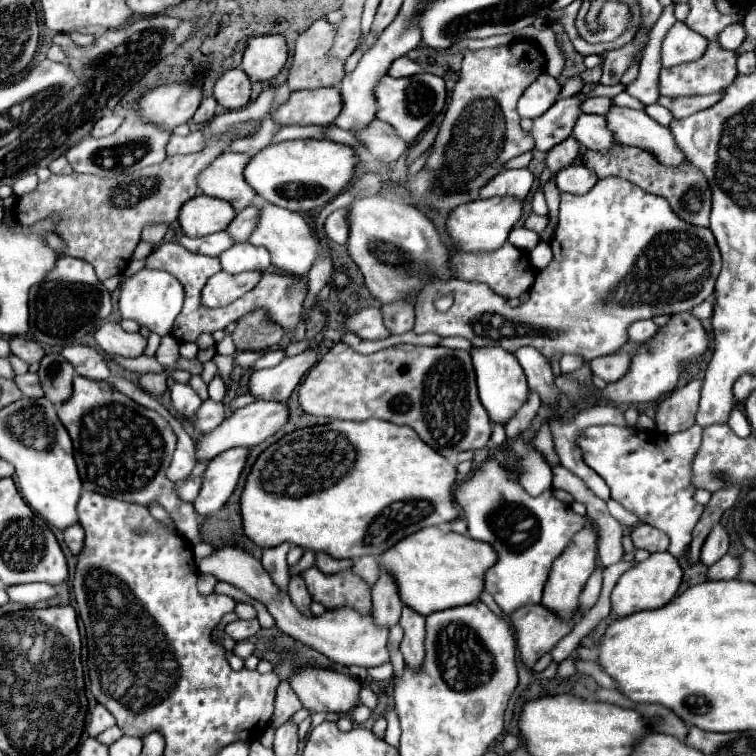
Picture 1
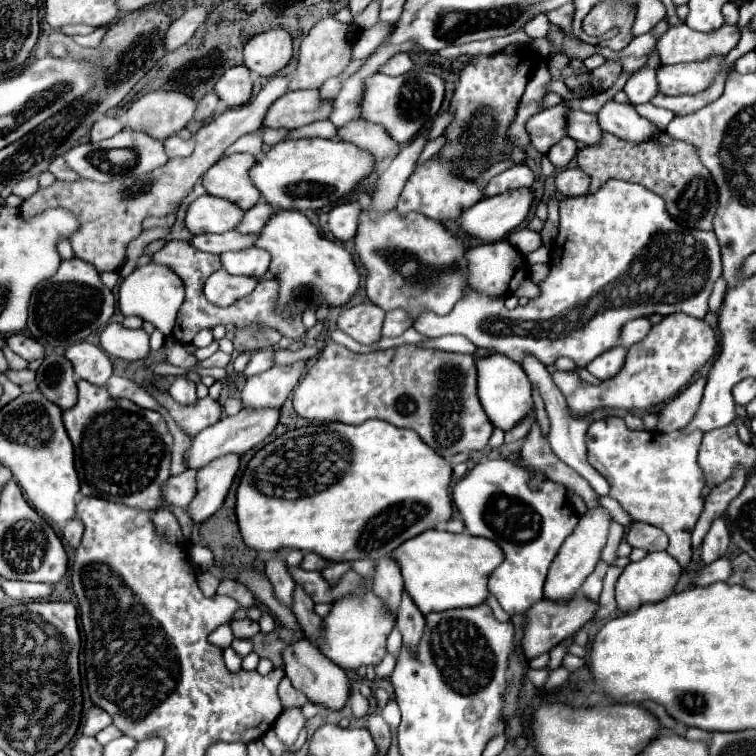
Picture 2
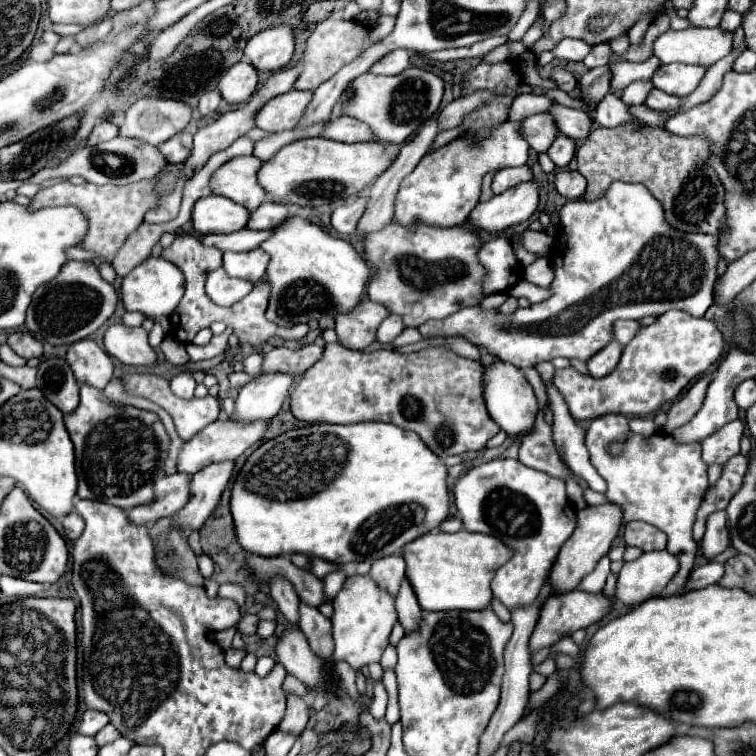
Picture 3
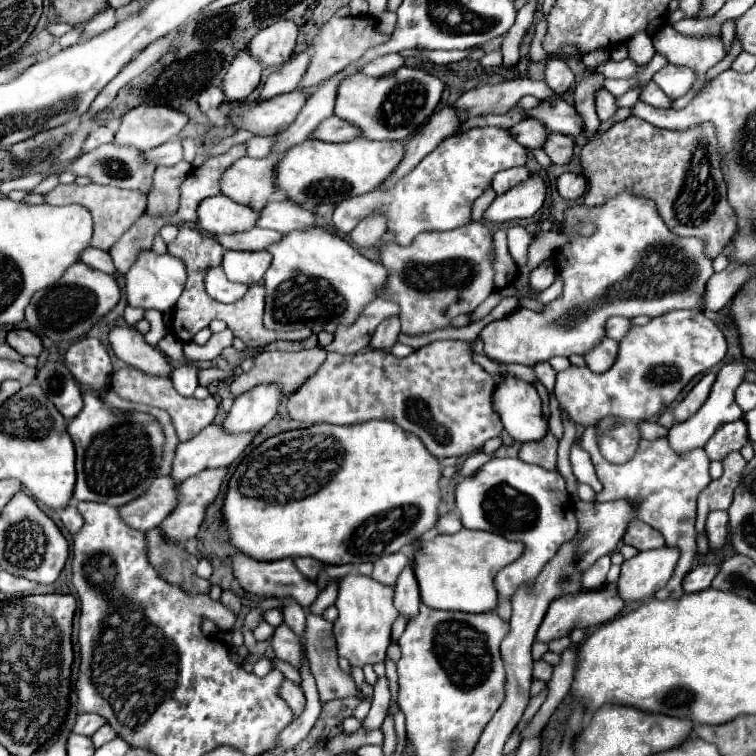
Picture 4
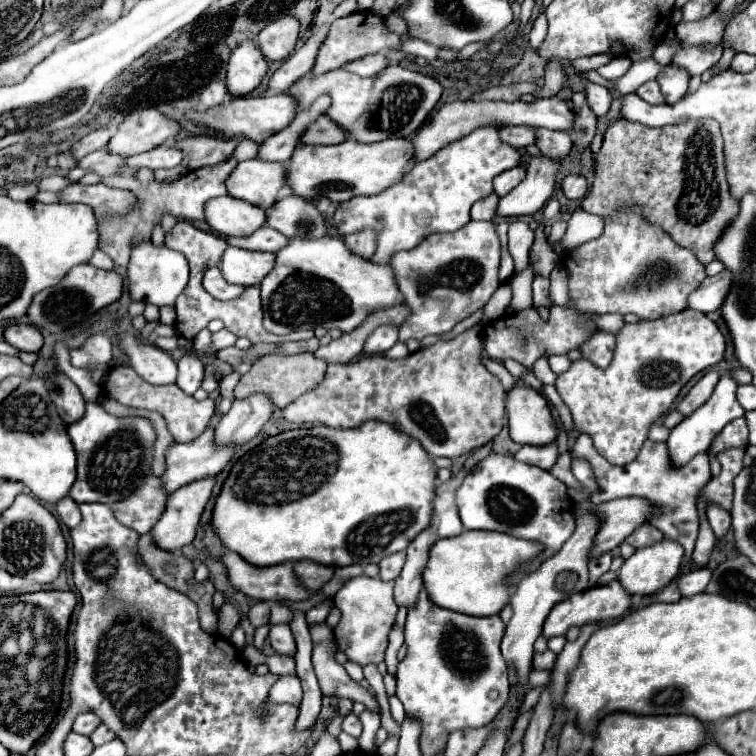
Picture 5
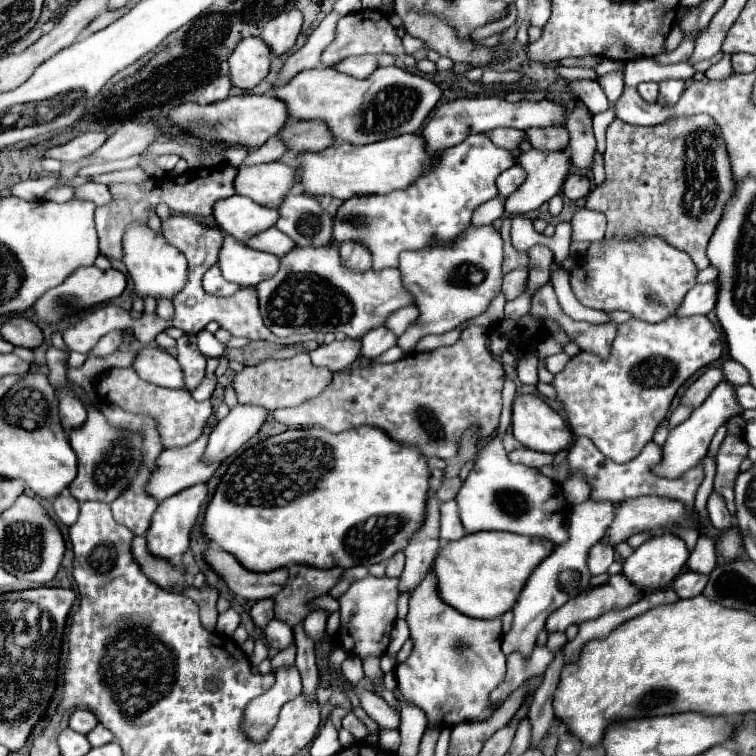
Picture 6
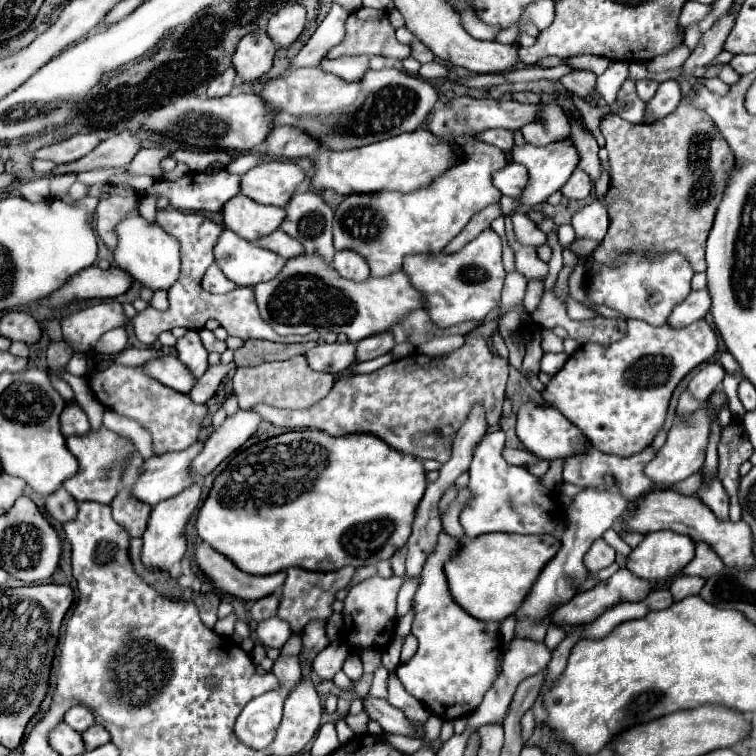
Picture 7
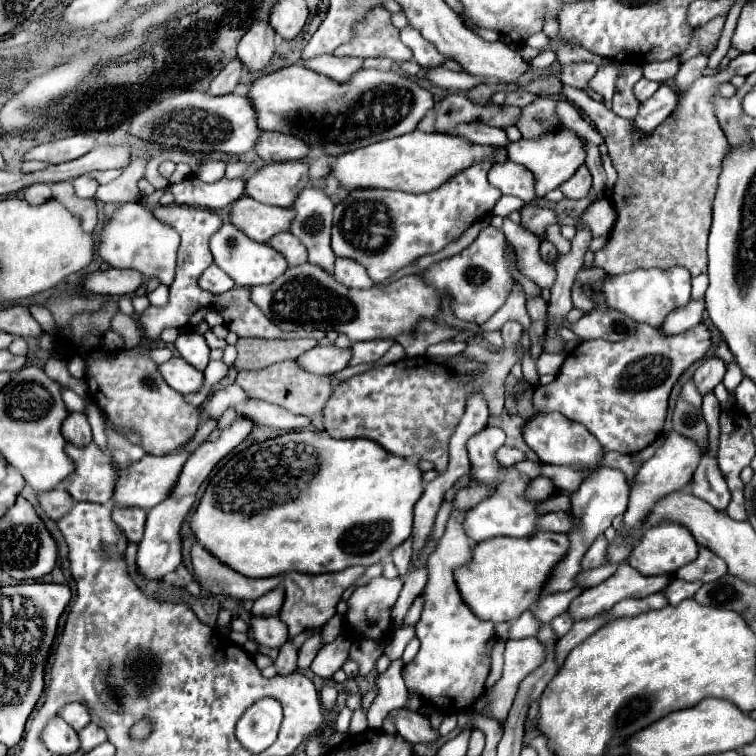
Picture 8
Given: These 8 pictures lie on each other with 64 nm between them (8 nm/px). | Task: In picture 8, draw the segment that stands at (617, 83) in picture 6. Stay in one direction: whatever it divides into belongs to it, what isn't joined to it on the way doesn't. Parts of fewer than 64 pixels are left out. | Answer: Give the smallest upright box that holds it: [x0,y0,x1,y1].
[590,64,620,102]

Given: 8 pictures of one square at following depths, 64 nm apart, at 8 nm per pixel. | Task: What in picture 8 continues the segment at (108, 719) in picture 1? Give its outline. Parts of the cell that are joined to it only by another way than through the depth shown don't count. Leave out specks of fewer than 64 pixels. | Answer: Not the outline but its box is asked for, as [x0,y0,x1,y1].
[60,704,90,730]

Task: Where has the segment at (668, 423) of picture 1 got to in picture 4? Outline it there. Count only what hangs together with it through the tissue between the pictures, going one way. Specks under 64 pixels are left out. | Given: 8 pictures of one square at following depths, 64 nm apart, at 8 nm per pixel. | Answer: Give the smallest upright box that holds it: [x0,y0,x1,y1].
[674,372,716,424]

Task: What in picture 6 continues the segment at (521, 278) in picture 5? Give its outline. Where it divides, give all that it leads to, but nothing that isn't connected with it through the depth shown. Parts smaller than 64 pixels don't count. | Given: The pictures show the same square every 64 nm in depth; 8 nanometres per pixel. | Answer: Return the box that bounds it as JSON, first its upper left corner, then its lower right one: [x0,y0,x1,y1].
[503,288,530,320]

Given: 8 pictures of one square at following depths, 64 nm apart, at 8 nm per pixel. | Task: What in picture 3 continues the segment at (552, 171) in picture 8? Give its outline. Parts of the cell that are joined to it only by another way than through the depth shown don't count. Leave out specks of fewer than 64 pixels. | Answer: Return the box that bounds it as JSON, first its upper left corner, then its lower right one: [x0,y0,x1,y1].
[468,182,538,234]

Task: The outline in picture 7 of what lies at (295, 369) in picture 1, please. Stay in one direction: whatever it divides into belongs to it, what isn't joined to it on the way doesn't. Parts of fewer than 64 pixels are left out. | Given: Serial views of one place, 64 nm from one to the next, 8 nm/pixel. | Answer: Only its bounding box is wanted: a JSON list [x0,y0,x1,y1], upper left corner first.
[192,410,262,478]

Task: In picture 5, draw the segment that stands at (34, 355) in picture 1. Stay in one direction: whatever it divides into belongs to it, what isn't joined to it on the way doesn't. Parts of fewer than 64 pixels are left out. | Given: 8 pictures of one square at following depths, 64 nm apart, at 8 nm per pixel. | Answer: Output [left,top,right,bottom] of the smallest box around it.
[4,324,44,352]

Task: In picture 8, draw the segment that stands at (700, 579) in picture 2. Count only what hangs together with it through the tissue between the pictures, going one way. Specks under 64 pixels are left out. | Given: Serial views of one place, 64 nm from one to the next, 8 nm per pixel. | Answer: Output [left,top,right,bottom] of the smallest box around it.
[664,578,702,606]

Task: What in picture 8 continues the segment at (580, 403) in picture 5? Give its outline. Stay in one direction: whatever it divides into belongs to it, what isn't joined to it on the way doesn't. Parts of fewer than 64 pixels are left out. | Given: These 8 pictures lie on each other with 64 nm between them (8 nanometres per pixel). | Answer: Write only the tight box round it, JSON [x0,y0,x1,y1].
[534,322,712,454]

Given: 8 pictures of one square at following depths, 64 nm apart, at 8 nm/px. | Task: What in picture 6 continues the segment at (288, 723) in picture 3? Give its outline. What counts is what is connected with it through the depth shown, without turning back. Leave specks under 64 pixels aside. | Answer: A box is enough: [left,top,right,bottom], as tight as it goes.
[243,666,302,742]

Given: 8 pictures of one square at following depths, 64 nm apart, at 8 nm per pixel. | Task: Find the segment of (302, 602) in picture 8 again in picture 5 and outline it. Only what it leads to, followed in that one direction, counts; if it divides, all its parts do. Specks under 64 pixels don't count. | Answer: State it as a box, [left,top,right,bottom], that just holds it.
[270,560,334,624]

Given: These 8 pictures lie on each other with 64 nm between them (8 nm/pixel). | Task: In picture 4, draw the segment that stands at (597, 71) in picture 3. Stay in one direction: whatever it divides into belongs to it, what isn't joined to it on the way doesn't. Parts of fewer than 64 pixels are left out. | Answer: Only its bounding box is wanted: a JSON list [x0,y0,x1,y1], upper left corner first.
[574,72,604,136]

